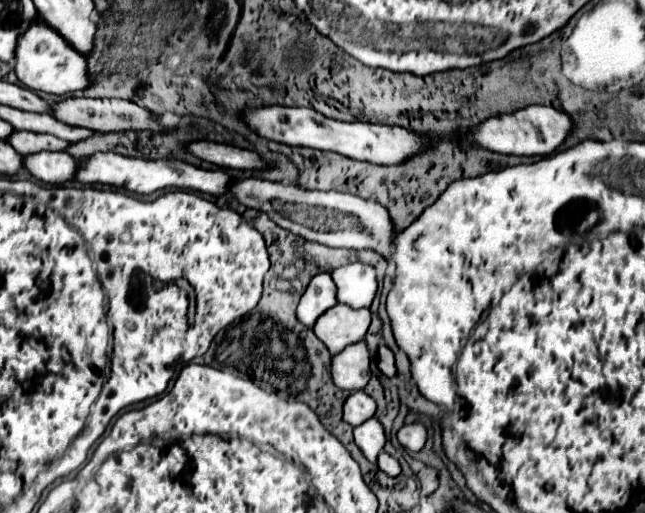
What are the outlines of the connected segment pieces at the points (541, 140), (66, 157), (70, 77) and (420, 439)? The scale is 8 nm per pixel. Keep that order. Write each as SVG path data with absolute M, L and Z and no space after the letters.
M526 106L518 112L488 118L480 128L474 128L470 134L470 144L488 148L500 154L516 154L516 156L548 156L552 154L574 130L576 122L570 114L556 110L552 106Z
M46 152L24 158L26 170L46 184L64 184L74 180L80 166L78 160L66 152Z
M42 20L34 22L34 26L30 26L30 30L26 30L26 34L22 34L22 38L18 42L14 70L16 70L18 80L24 86L28 86L36 92L46 92L46 94L54 94L54 96L68 96L74 92L84 92L92 86L92 80L88 76L86 58L82 54L76 54L76 50L64 38L60 38L58 32L50 30L46 26L46 22L42 22Z
M412 422L412 424L406 424L400 428L398 432L398 440L404 448L410 448L414 452L420 452L426 444L426 426L422 422Z

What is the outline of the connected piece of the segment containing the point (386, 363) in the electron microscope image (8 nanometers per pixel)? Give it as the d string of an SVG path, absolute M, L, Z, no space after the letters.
M380 348L380 352L378 352L378 368L380 368L388 378L394 378L394 376L396 376L394 354L388 352L388 348Z

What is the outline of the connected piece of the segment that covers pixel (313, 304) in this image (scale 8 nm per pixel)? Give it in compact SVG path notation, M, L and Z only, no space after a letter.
M322 272L310 280L310 284L308 284L300 304L298 304L296 316L304 326L312 328L316 324L316 320L336 304L338 304L336 284L332 280L332 274Z

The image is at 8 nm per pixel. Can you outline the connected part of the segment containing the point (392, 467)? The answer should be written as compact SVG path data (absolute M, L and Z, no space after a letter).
M382 452L382 454L378 456L378 466L380 466L380 470L386 472L388 476L398 476L398 474L402 472L400 462L398 462L396 458L392 458L390 454L386 454L386 452Z

